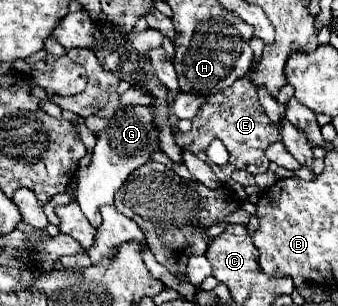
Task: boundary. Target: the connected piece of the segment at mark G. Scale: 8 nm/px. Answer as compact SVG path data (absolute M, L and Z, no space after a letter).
M120 107L104 129L98 135L98 143L94 149L92 165L82 167L76 173L76 203L80 205L82 213L88 217L94 229L100 227L100 207L106 203L114 203L114 193L120 191L128 175L150 161L150 155L160 151L158 137L154 129L154 109L152 107Z

